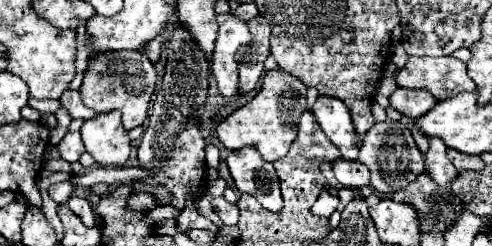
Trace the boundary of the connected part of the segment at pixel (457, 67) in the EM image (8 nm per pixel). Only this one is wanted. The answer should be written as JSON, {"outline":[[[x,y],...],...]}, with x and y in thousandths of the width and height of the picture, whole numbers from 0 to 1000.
{"outline":[[[829,232],[825,264],[805,297],[805,329],[825,362],[870,362],[890,411],[943,370],[967,370],[947,264],[927,232]]]}

